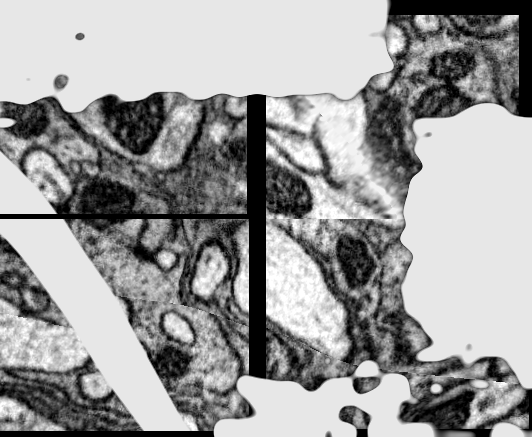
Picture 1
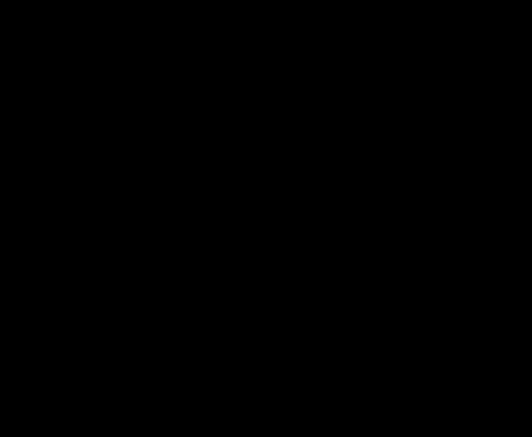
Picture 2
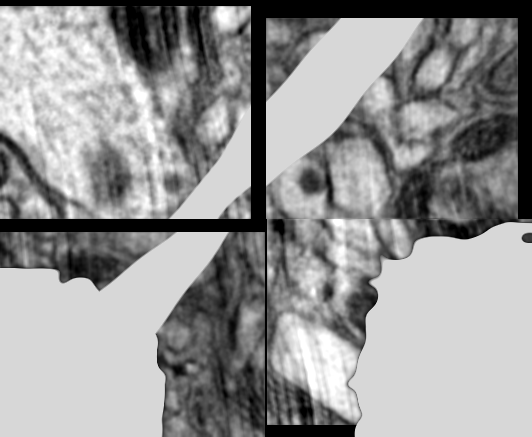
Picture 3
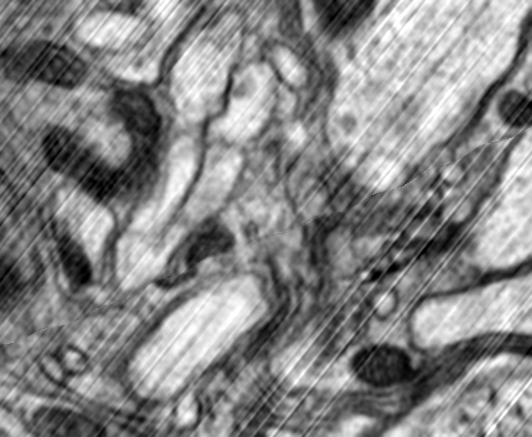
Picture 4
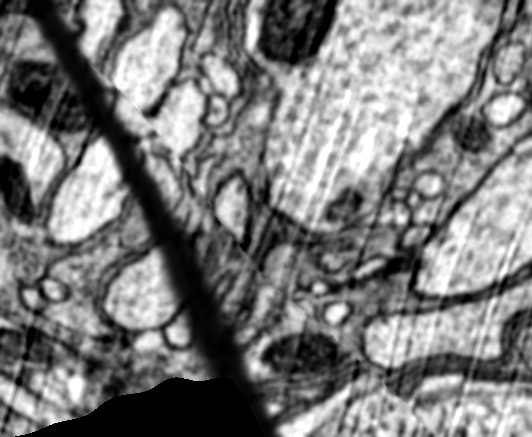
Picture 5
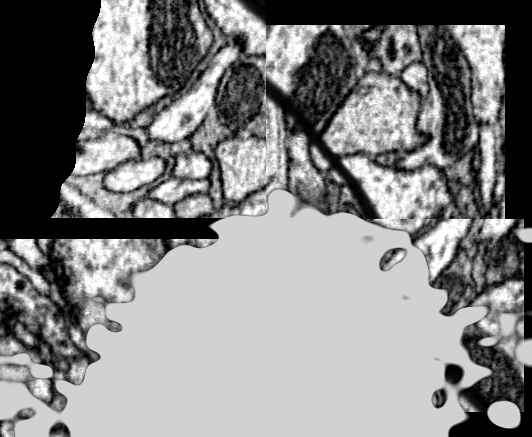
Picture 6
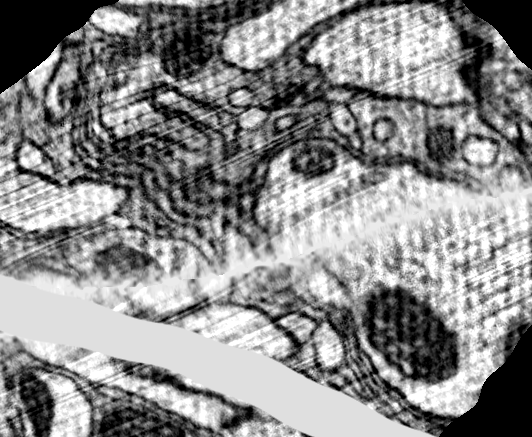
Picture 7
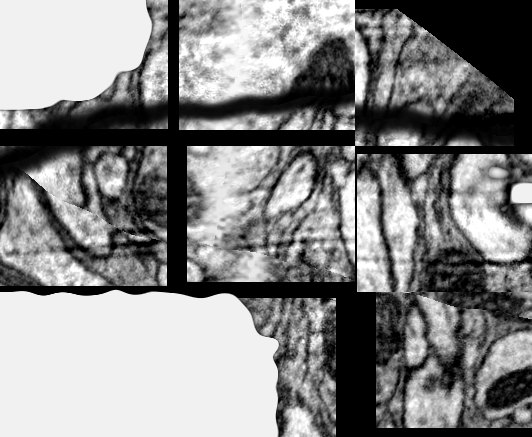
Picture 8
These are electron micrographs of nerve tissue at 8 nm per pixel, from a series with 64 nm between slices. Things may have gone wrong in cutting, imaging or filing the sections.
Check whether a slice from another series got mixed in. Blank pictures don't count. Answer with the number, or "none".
6

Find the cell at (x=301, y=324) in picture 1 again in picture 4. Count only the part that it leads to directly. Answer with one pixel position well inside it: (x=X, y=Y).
(x=190, y=339)

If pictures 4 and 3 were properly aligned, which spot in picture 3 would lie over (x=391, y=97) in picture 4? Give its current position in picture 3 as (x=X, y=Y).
(x=121, y=154)

